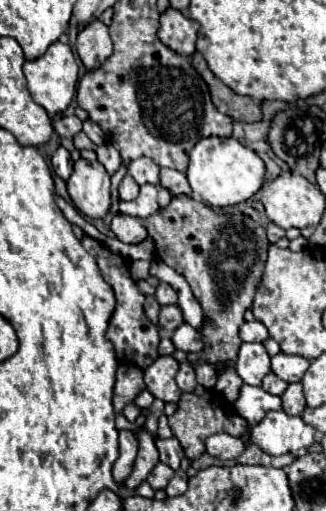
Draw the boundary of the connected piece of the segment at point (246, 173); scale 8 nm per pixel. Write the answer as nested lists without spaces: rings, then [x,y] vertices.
[[[201,138],[189,154],[187,178],[193,190],[193,198],[199,198],[215,208],[225,208],[251,198],[261,188],[263,174],[265,164],[259,158],[259,154],[255,154],[251,148],[243,146],[235,138]]]

